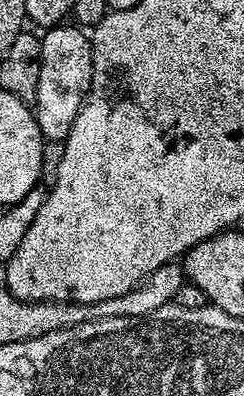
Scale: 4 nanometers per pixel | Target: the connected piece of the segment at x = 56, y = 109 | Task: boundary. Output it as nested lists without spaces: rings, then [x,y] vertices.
[[[53,26],[41,36],[41,65],[35,115],[42,137],[46,141],[65,141],[79,114],[81,104],[89,93],[93,77],[93,46],[80,27]]]

